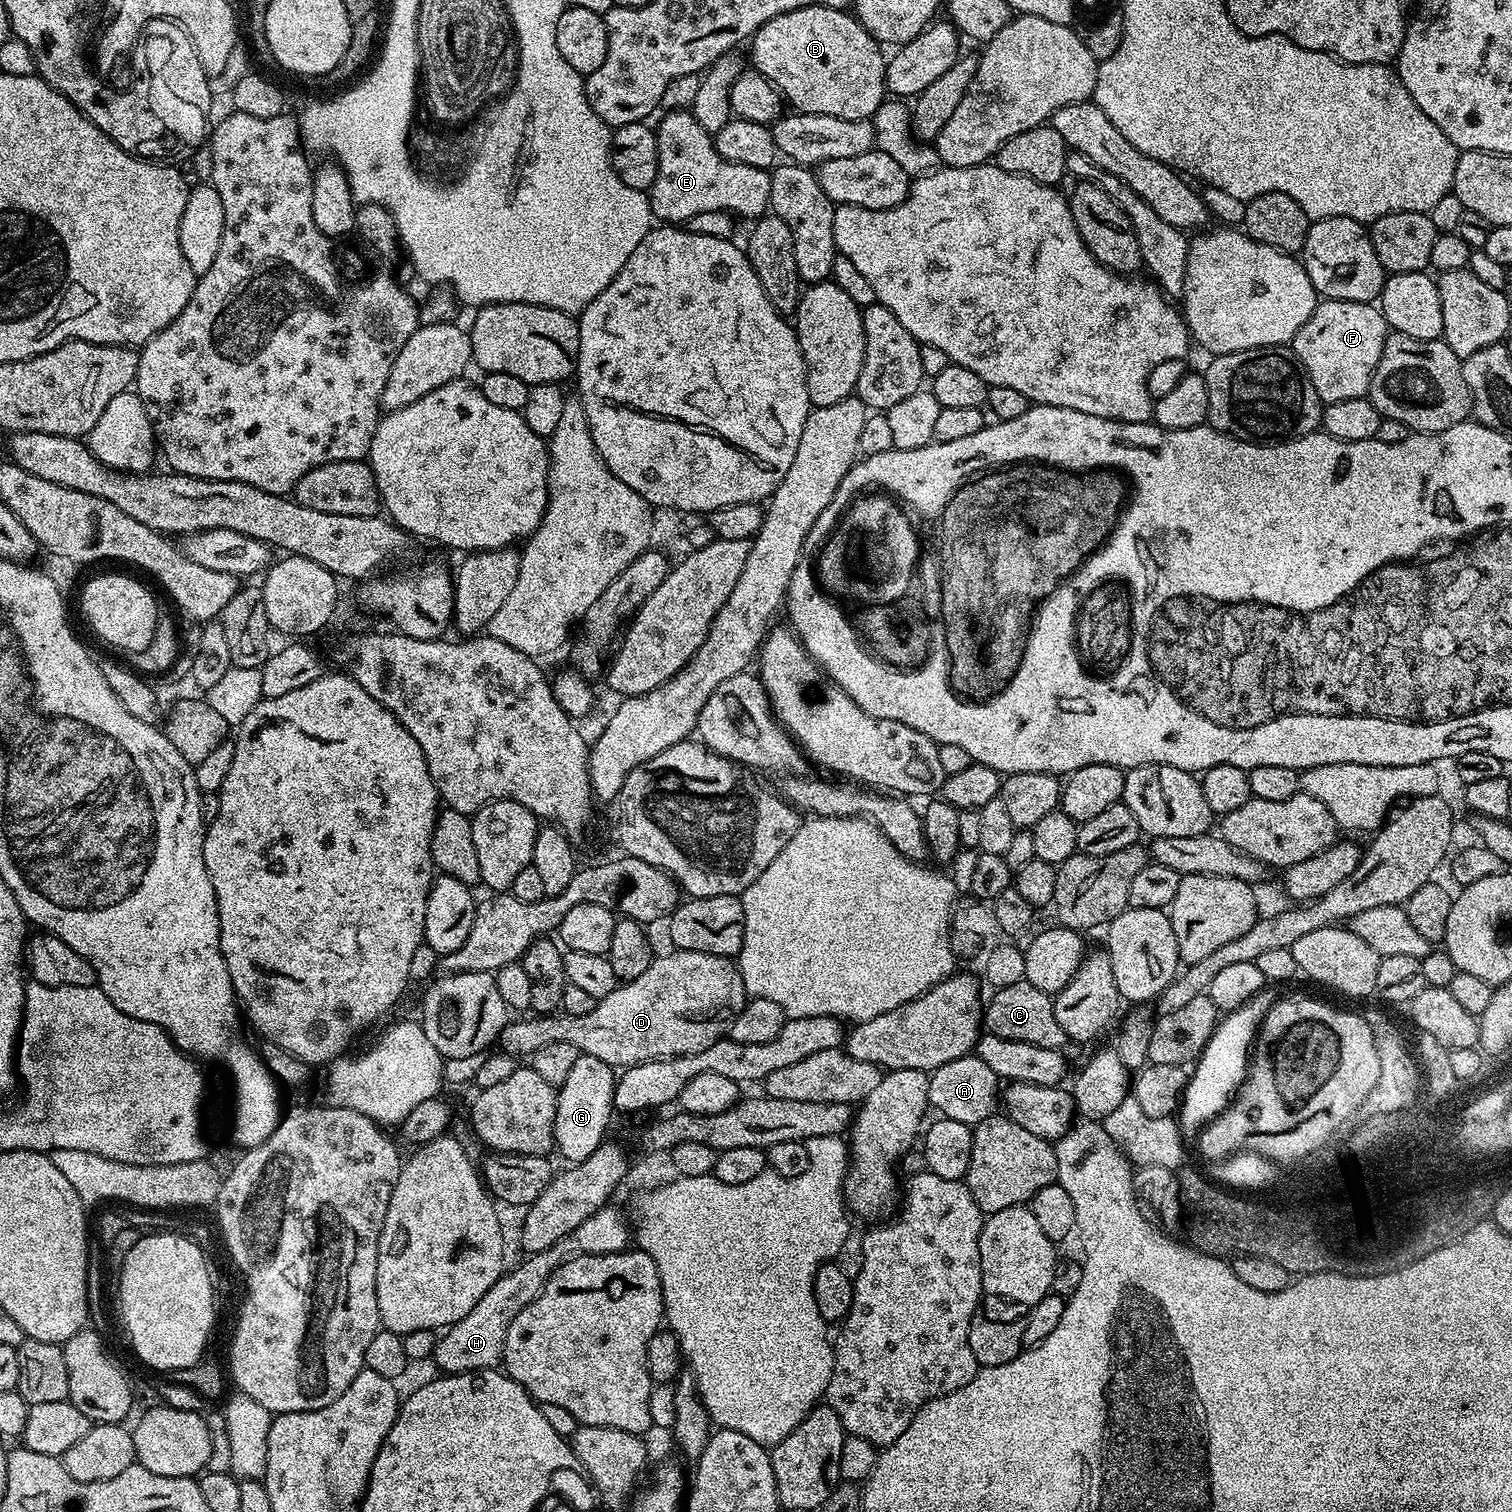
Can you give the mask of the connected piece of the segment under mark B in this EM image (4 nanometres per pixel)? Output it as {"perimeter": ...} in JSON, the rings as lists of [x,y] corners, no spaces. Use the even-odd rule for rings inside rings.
{"perimeter":[[[819,2],[814,6],[795,8],[770,18],[750,38],[752,64],[780,91],[781,97],[793,104],[796,112],[826,114],[830,118],[867,120],[886,99],[886,53],[880,41],[862,27],[851,11],[827,8]]]}

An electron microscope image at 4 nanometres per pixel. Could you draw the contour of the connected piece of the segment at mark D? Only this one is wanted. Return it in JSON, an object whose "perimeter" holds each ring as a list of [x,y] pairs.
{"perimeter":[[[668,950],[665,956],[657,955],[650,962],[650,966],[646,966],[646,971],[640,977],[633,980],[625,980],[610,994],[606,994],[606,998],[596,1001],[594,1010],[590,1010],[590,1014],[582,1014],[575,1016],[569,1012],[560,1010],[553,1015],[529,1015],[527,1018],[509,1019],[508,1025],[500,1032],[498,1048],[501,1048],[508,1056],[524,1056],[530,1058],[535,1052],[540,1050],[542,1046],[548,1046],[550,1042],[570,1042],[576,1047],[577,1053],[581,1056],[589,1056],[590,1058],[598,1058],[601,1062],[606,1062],[613,1070],[623,1070],[625,1068],[634,1067],[638,1063],[644,1063],[647,1060],[670,1059],[673,1056],[684,1056],[698,1054],[707,1047],[712,1046],[720,1039],[726,1036],[729,1026],[734,1022],[736,1015],[742,1011],[746,1003],[746,993],[744,991],[744,983],[742,982],[742,974],[740,973],[737,961],[735,959],[719,956],[718,954],[702,954],[698,950]]]}

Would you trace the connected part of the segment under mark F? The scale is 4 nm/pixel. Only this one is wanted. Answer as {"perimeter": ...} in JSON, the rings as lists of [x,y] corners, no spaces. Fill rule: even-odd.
{"perimeter":[[[1321,299],[1290,348],[1318,398],[1324,404],[1333,404],[1346,402],[1346,398],[1367,397],[1370,378],[1389,334],[1386,318],[1375,303]]]}

